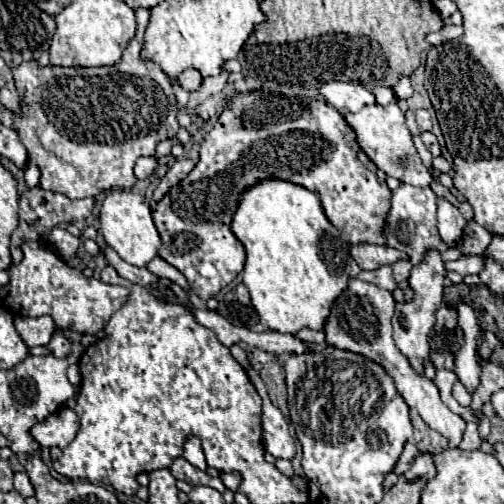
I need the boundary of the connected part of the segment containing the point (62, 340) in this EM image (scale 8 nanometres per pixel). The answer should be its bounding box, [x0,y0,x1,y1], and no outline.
[47,332,71,358]

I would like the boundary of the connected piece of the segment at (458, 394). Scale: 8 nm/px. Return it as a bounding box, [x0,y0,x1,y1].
[452,382,471,406]

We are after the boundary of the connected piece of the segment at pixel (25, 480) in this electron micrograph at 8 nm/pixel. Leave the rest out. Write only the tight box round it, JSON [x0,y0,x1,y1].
[13,472,35,498]

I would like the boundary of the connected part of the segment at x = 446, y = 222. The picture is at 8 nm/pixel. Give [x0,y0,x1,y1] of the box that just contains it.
[437,198,465,242]

